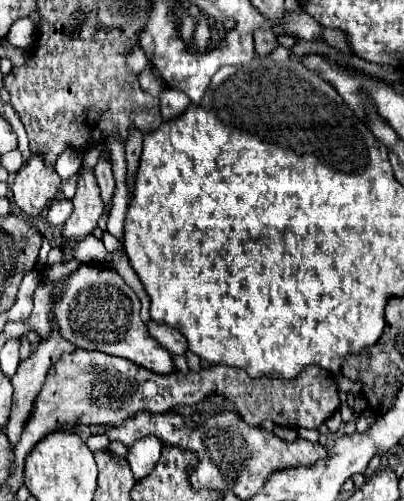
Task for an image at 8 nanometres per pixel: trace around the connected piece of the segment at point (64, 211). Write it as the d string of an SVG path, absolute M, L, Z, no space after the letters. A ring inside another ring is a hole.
M56 198L54 204L50 204L50 208L46 210L46 220L50 222L50 226L62 226L68 220L70 212L72 212L72 202Z

